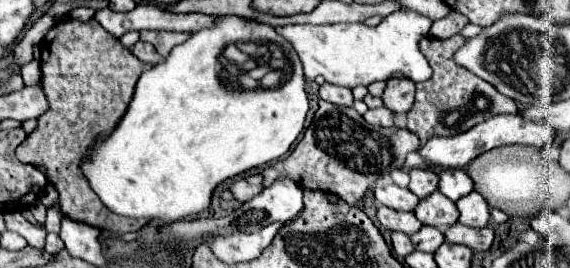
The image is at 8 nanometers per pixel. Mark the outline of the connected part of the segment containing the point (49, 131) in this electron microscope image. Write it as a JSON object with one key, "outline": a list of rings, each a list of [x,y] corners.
{"outline":[[[59,21],[41,41],[41,81],[49,111],[37,119],[37,129],[17,147],[17,159],[21,163],[45,169],[49,181],[59,191],[65,217],[105,229],[111,237],[139,231],[149,221],[135,221],[111,213],[91,191],[91,185],[81,171],[81,163],[95,139],[115,131],[115,125],[121,121],[133,97],[137,79],[147,69],[149,65],[139,63],[139,59],[123,47],[117,37],[111,37],[99,21]]]}

